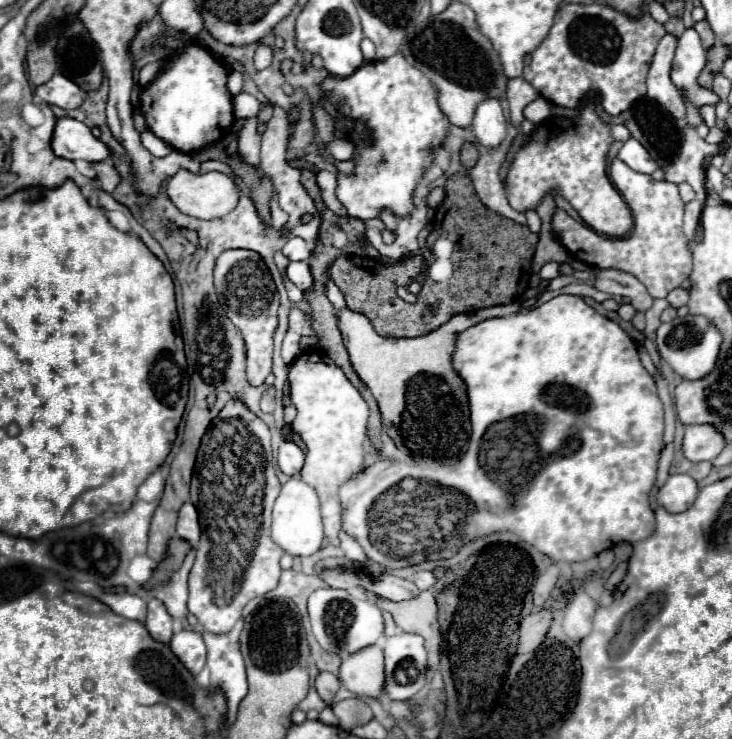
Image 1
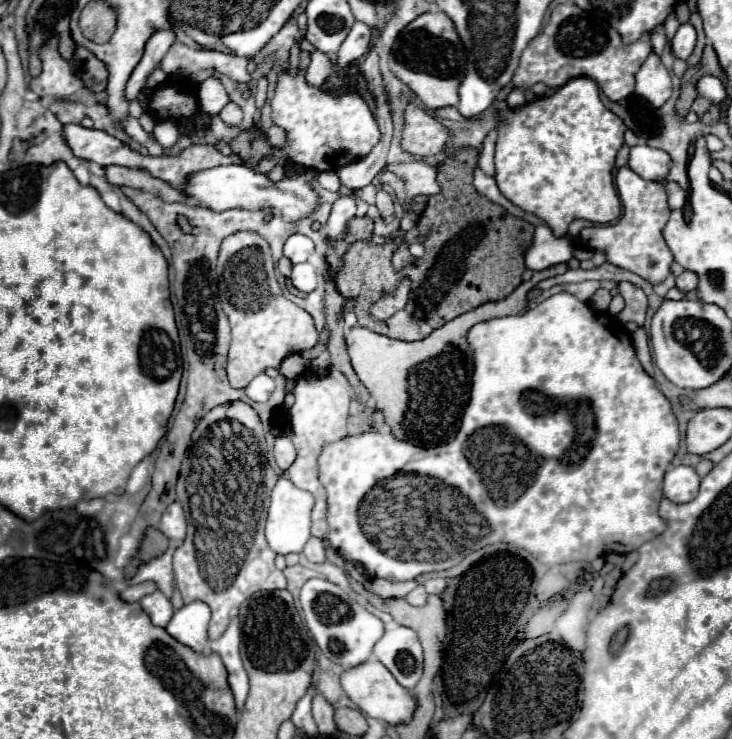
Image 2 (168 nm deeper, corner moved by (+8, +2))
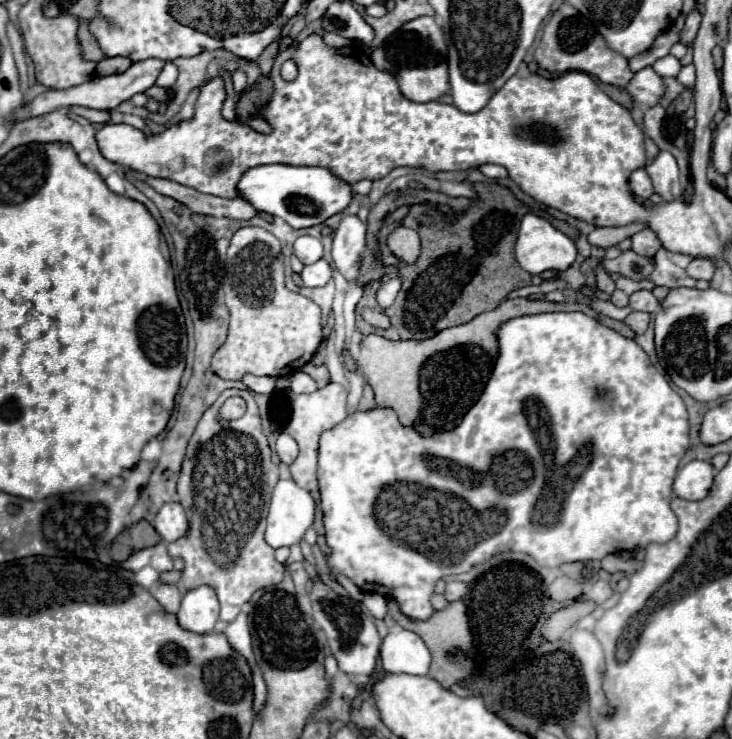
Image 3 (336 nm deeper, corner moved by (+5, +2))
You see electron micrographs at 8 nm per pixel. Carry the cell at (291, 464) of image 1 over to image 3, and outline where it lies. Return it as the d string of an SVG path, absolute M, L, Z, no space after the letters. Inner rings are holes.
M281 433L281 435L277 437L277 455L279 455L281 463L291 465L291 463L295 461L297 453L299 453L299 449L297 449L295 439L293 439L293 437L289 437L287 433Z

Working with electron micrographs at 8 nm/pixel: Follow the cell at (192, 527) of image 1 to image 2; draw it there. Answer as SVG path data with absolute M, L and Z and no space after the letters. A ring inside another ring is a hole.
M178 501L170 503L168 509L164 511L158 529L174 543L174 541L184 541L186 537L186 517L182 511L182 505Z

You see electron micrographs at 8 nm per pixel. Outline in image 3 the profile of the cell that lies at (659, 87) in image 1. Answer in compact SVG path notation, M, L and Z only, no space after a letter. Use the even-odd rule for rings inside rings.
M645 67L635 73L635 77L627 85L627 91L637 103L655 107L665 95L665 83L663 77L653 71L653 67Z

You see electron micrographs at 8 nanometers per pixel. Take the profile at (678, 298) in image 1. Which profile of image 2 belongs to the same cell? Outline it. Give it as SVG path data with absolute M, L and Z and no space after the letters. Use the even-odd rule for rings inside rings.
M684 271L682 275L676 277L676 287L680 287L682 291L692 291L692 289L696 289L696 281L698 281L696 273Z

